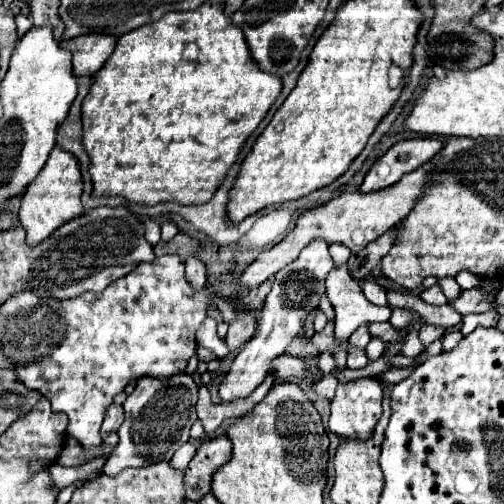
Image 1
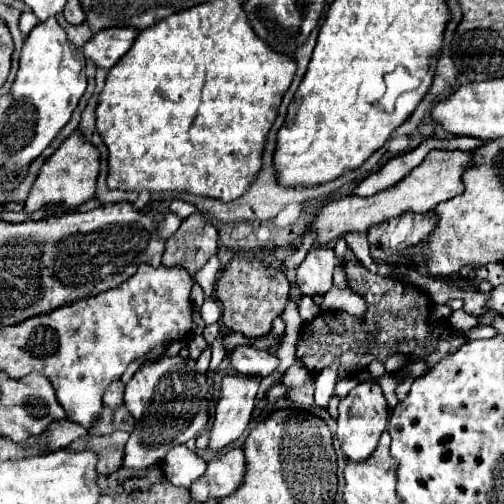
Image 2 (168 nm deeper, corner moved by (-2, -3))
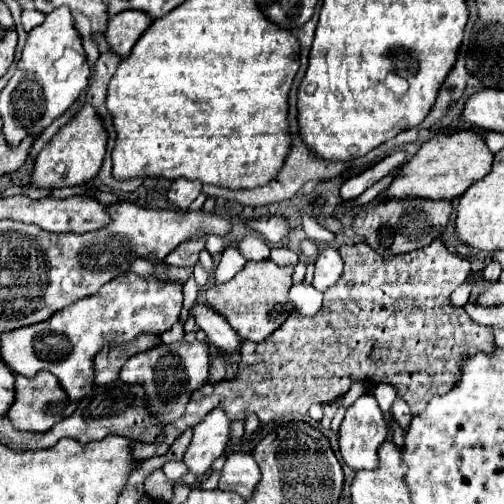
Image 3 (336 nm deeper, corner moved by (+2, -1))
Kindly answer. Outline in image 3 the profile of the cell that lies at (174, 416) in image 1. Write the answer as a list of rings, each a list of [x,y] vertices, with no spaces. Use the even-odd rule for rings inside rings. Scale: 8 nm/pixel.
[[[184,339],[180,343],[170,343],[170,345],[162,343],[150,351],[130,357],[130,361],[124,363],[120,371],[120,379],[124,383],[130,385],[138,383],[144,387],[148,409],[154,413],[158,427],[166,427],[184,415],[184,409],[192,399],[192,393],[208,383],[208,373],[210,373],[208,361],[210,361],[208,343],[202,341],[186,343]]]

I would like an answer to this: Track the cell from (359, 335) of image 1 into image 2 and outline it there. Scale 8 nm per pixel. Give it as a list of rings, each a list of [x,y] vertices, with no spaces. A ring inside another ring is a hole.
[[[332,287],[326,295],[324,295],[324,301],[320,305],[322,311],[328,311],[328,309],[344,309],[356,317],[362,317],[364,315],[364,299],[356,297],[354,291],[350,289],[338,289],[338,287]]]

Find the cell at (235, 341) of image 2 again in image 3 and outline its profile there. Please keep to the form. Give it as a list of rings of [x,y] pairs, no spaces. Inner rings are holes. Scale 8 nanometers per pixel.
[[[440,239],[432,241],[424,249],[394,257],[378,255],[374,249],[370,249],[368,243],[342,245],[338,251],[344,262],[344,273],[336,281],[336,285],[324,291],[324,303],[320,311],[312,317],[298,317],[292,313],[284,321],[284,325],[280,325],[280,329],[276,329],[264,343],[244,341],[240,348],[238,375],[234,379],[220,381],[216,385],[204,385],[202,389],[198,389],[186,405],[186,413],[180,423],[168,425],[164,429],[164,443],[136,441],[132,445],[132,457],[136,461],[166,453],[182,431],[194,427],[206,413],[216,407],[222,407],[232,419],[256,413],[262,423],[268,423],[282,413],[298,411],[304,415],[308,413],[312,403],[332,403],[342,397],[354,381],[392,383],[398,389],[398,395],[410,405],[410,411],[416,415],[436,393],[444,393],[450,389],[450,385],[440,383],[438,377],[442,373],[450,373],[452,381],[458,379],[458,363],[462,355],[476,355],[480,351],[492,353],[492,329],[480,327],[466,315],[462,307],[454,307],[450,303],[450,293],[464,283],[470,273],[470,263],[464,257],[446,251]]]

